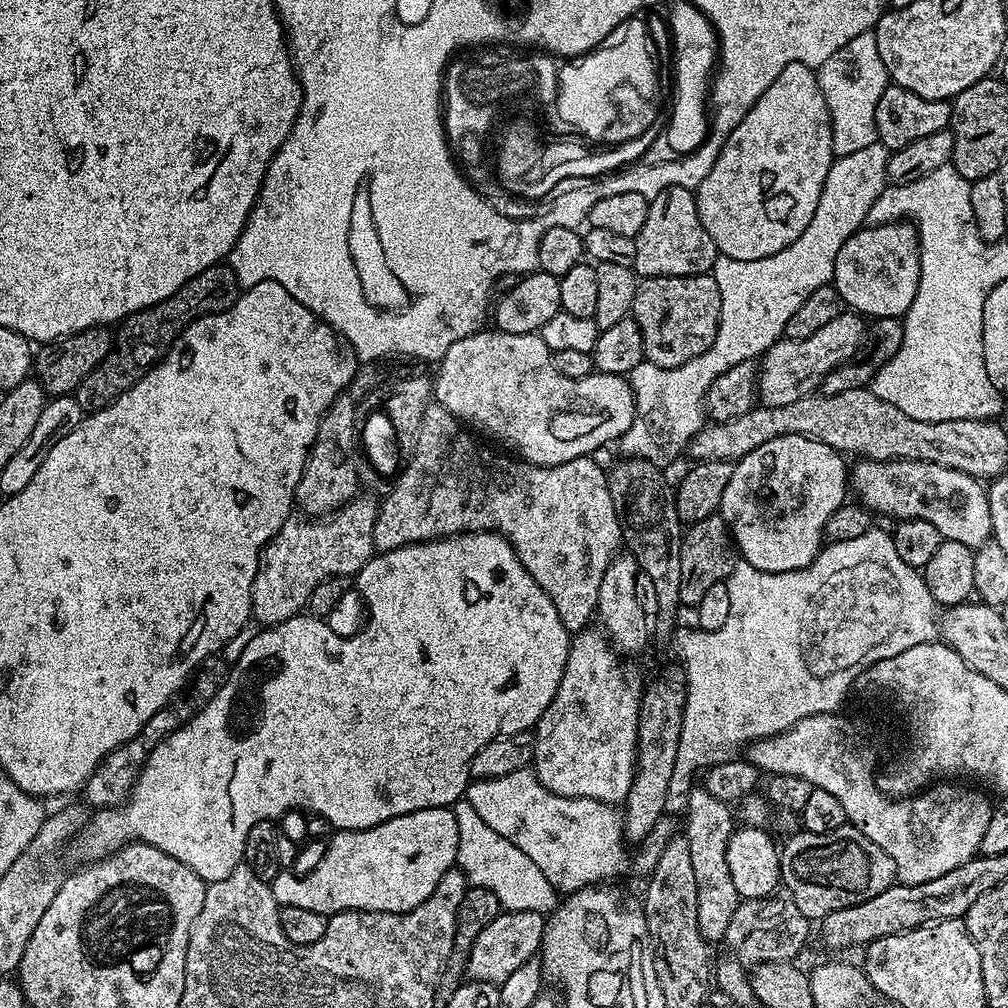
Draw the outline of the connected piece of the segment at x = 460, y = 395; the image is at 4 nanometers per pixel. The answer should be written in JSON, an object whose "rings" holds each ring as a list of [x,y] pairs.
{"rings":[[[481,330],[470,334],[466,338],[458,338],[458,342],[454,342],[454,346],[450,346],[450,350],[446,350],[446,354],[438,361],[440,368],[434,375],[434,400],[435,403],[441,404],[446,410],[450,410],[450,414],[454,414],[457,420],[465,425],[471,426],[473,429],[481,428],[488,436],[493,436],[500,444],[505,444],[509,453],[515,454],[519,459],[524,460],[528,464],[537,464],[543,468],[550,466],[558,466],[562,462],[570,462],[574,458],[582,458],[583,456],[592,456],[596,454],[599,448],[604,448],[608,443],[619,441],[621,436],[626,434],[626,430],[630,430],[630,422],[634,422],[634,410],[636,403],[634,402],[634,394],[632,393],[632,385],[628,383],[623,376],[615,376],[614,374],[606,374],[605,372],[593,371],[591,375],[578,378],[566,378],[555,369],[552,361],[553,352],[546,346],[546,342],[542,342],[542,338],[535,332],[530,334],[510,334],[509,332],[501,332],[499,330]]]}

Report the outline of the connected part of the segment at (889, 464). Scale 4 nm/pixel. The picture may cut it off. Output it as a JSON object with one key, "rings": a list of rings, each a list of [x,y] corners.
{"rings":[[[860,458],[850,468],[850,488],[857,492],[859,503],[872,514],[881,512],[884,516],[896,516],[901,520],[925,520],[938,526],[941,537],[945,540],[962,542],[962,546],[977,550],[989,543],[992,535],[990,522],[990,502],[985,485],[972,476],[962,474],[958,470],[950,470],[946,466],[938,466],[934,462],[921,460],[869,460]]]}

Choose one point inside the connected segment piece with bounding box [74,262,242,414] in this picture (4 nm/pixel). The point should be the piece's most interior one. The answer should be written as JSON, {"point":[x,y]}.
{"point":[143,339]}

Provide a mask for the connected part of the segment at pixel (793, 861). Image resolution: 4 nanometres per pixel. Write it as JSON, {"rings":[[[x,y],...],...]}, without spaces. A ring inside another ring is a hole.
{"rings":[[[849,823],[830,834],[800,830],[785,840],[780,848],[780,879],[810,922],[819,922],[834,910],[858,906],[897,883],[894,858]]]}

